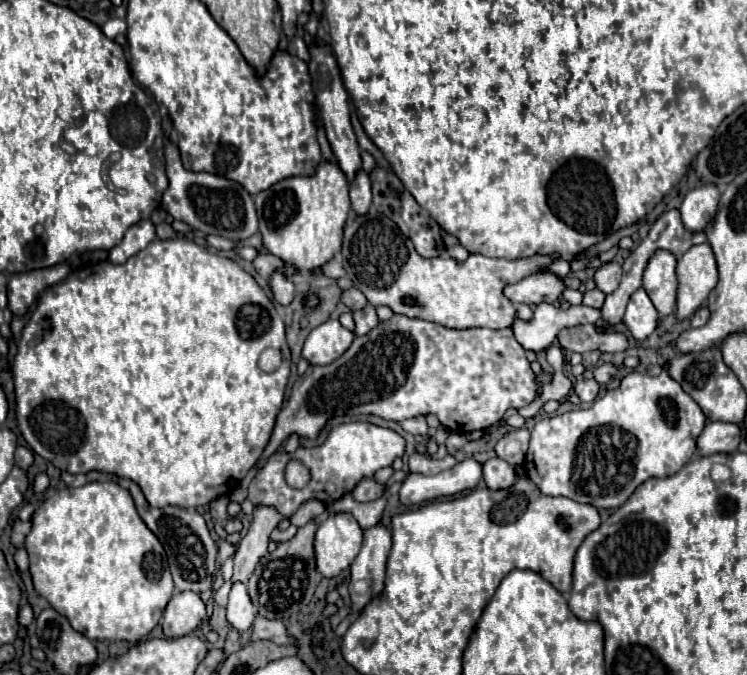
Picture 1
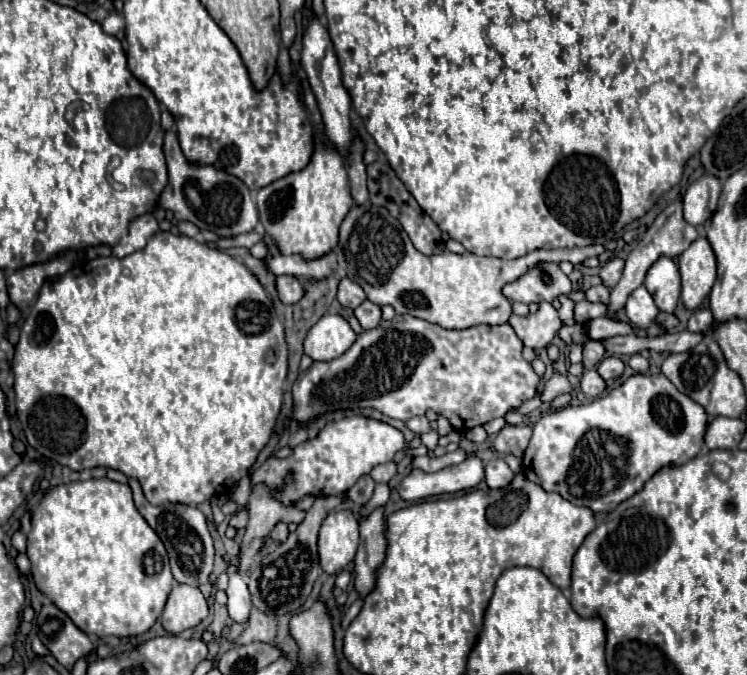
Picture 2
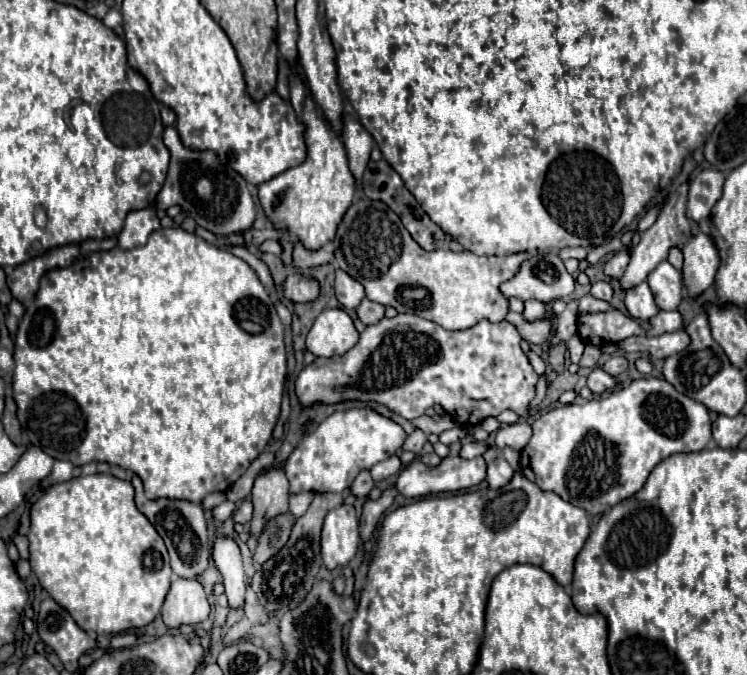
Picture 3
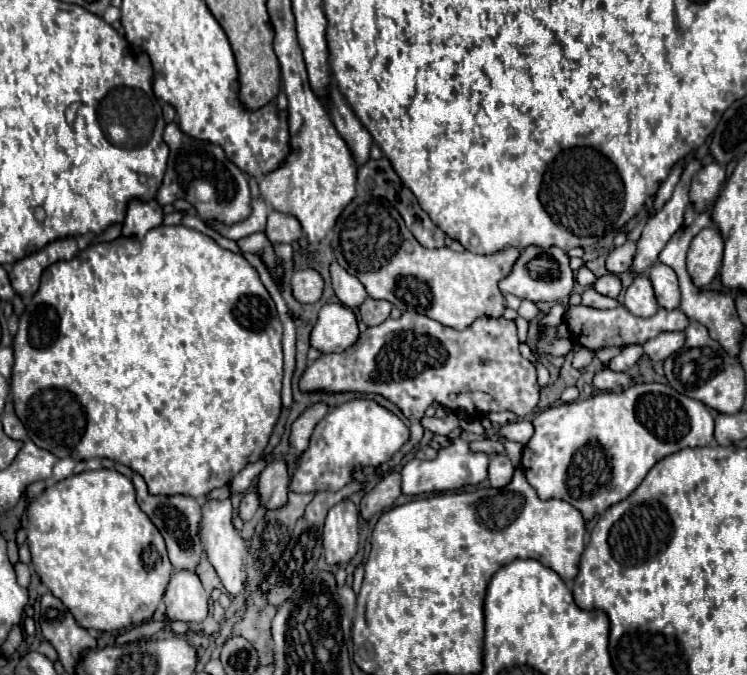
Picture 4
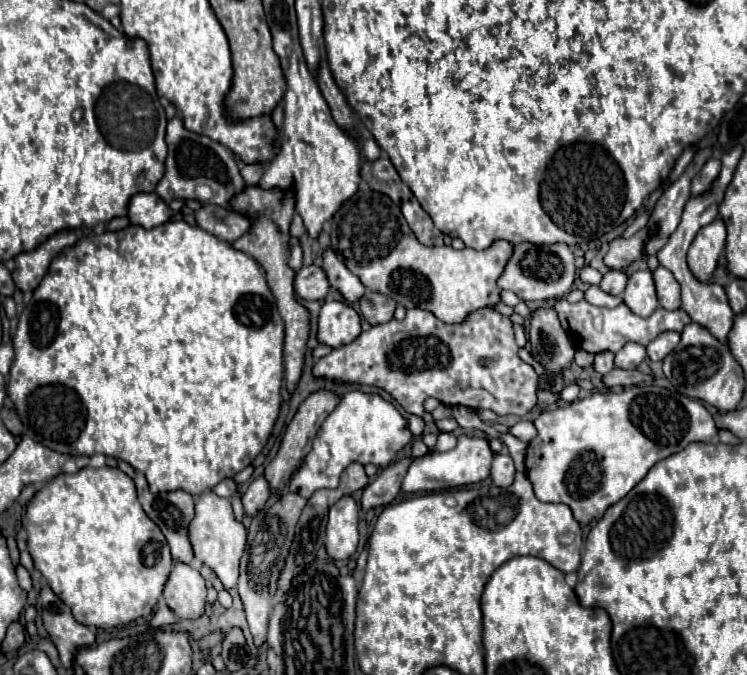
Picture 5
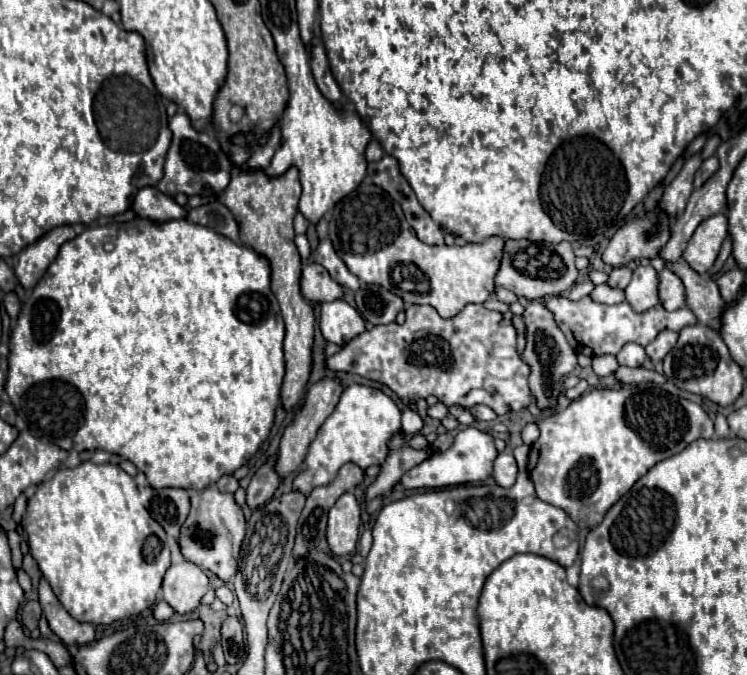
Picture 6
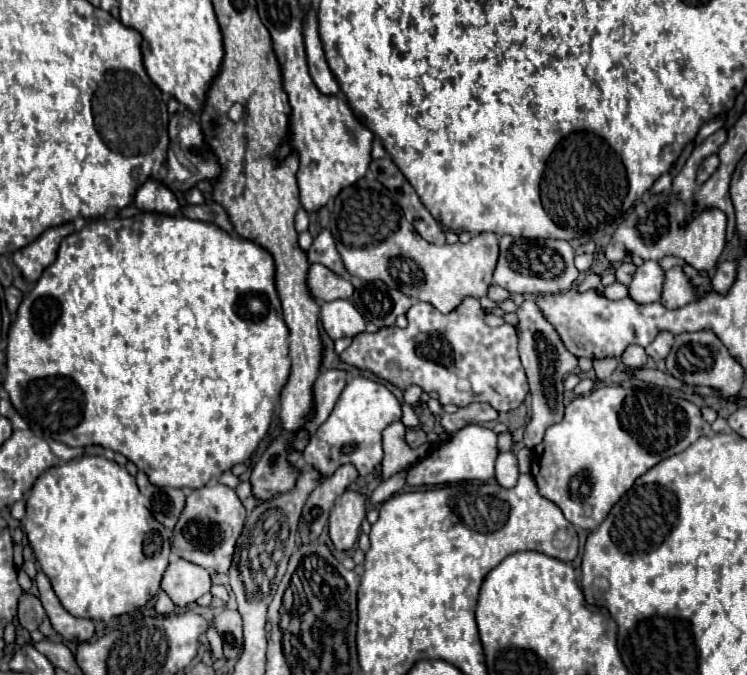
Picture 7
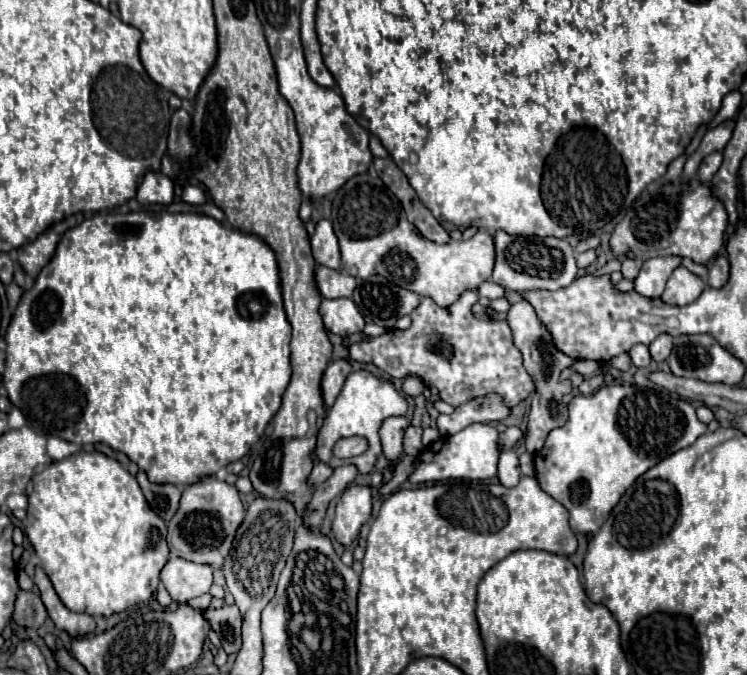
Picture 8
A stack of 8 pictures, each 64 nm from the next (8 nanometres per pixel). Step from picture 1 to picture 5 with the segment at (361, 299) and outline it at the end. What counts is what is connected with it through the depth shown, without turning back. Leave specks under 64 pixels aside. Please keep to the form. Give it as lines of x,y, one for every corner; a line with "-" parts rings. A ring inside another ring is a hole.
332,250
324,252
324,270
330,280
330,286
334,290
338,290
348,304
354,304
364,296
366,288
362,286
358,276
350,274
350,270
336,258
336,254

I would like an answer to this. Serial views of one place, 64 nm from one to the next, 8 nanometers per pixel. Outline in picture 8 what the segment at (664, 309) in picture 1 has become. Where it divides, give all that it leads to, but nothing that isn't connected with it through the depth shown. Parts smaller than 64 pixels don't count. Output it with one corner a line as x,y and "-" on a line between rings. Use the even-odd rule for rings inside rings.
678,266
668,278
662,300
672,306
686,306
694,302
702,290
704,290
704,282
692,272
688,272
684,266

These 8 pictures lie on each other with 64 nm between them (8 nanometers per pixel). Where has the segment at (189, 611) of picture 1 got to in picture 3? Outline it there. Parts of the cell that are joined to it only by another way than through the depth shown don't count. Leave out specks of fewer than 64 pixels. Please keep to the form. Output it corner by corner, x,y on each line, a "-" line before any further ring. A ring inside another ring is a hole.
174,578
170,592
162,606
162,620
168,628
180,628
182,624
196,626
210,614
210,604
204,588
198,580

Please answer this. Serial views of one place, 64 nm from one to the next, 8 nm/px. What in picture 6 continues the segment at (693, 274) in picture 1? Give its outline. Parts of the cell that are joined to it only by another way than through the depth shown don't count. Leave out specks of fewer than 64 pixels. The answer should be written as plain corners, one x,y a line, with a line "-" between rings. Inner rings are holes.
714,214
698,226
692,234
688,248
684,250
684,260
698,272
706,274
720,252
720,246
728,234
728,220
724,214

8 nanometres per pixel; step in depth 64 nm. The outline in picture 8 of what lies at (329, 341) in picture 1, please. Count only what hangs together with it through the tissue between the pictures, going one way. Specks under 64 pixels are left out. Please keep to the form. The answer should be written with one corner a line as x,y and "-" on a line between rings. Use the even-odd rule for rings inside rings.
350,298
322,300
320,314
326,330
336,336
350,336
364,330
364,318

